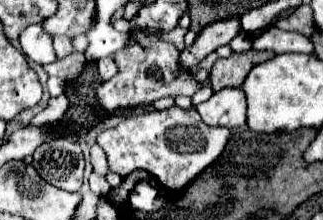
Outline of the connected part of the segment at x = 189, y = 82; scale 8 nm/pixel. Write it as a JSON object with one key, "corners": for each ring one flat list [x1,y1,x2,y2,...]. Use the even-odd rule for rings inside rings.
{"corners":[[149,33,131,35,127,47,115,53,113,59,119,67,119,73,97,89,97,99,101,107,107,109,109,113,133,105,149,105,159,97,177,97,177,95,191,97,203,85,209,85,209,81,199,83,191,71,185,71,179,65,179,51,175,49,175,45,167,43,165,39,153,37]]}

